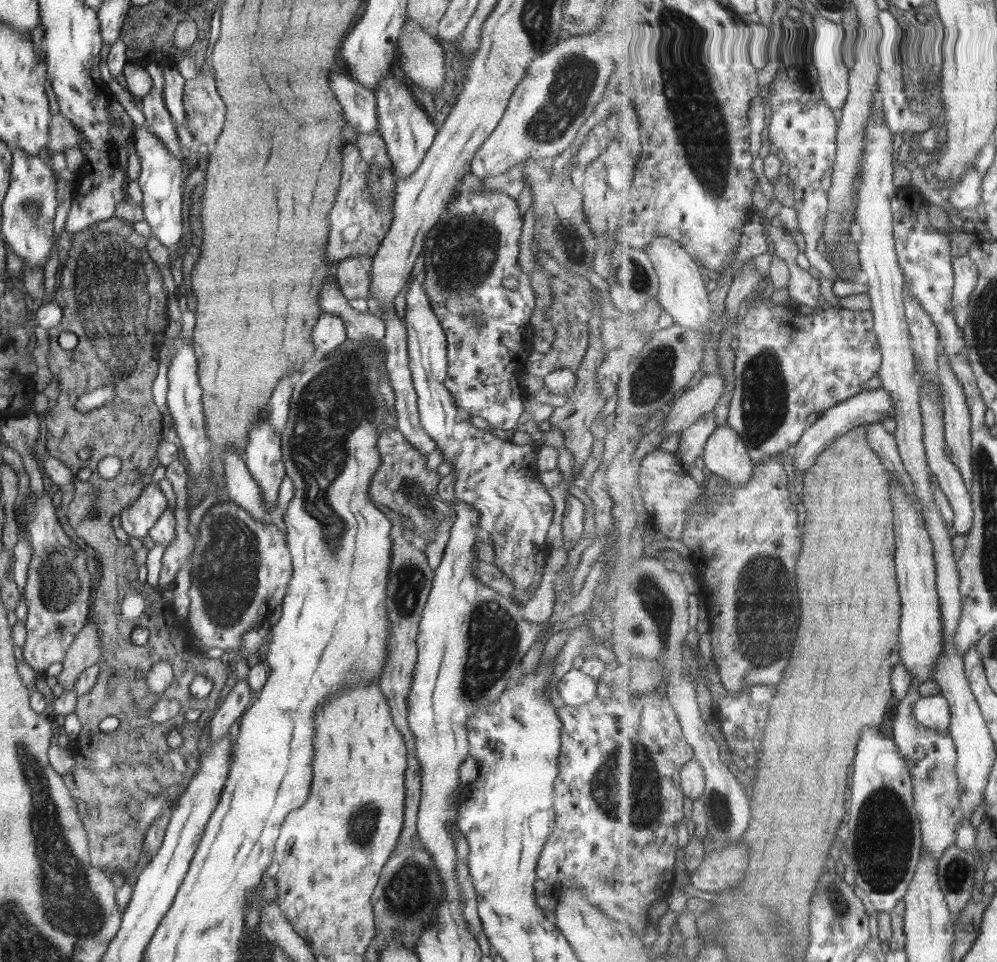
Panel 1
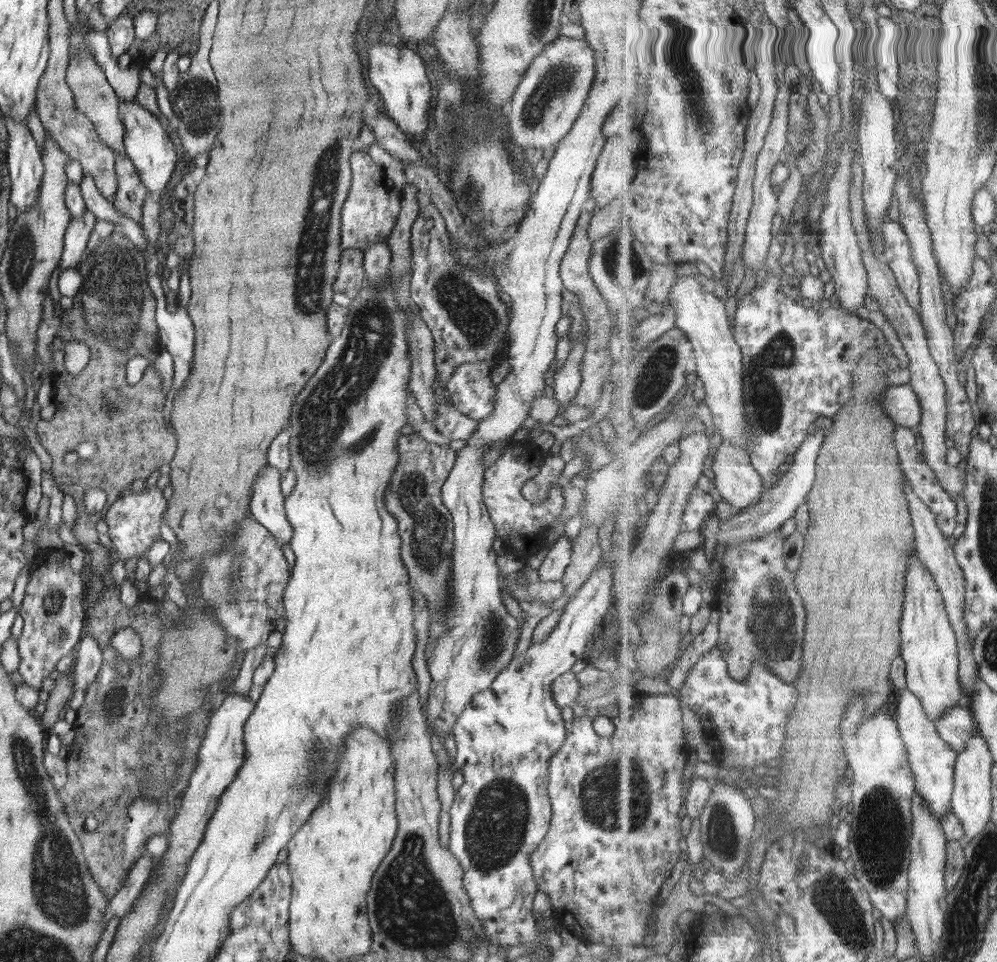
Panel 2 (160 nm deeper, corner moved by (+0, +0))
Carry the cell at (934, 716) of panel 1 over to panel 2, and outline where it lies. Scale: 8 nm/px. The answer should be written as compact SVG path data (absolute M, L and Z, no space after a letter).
M955 706L949 714L941 720L936 720L942 736L954 745L961 753L964 752L969 742L981 732L981 724L971 707Z

